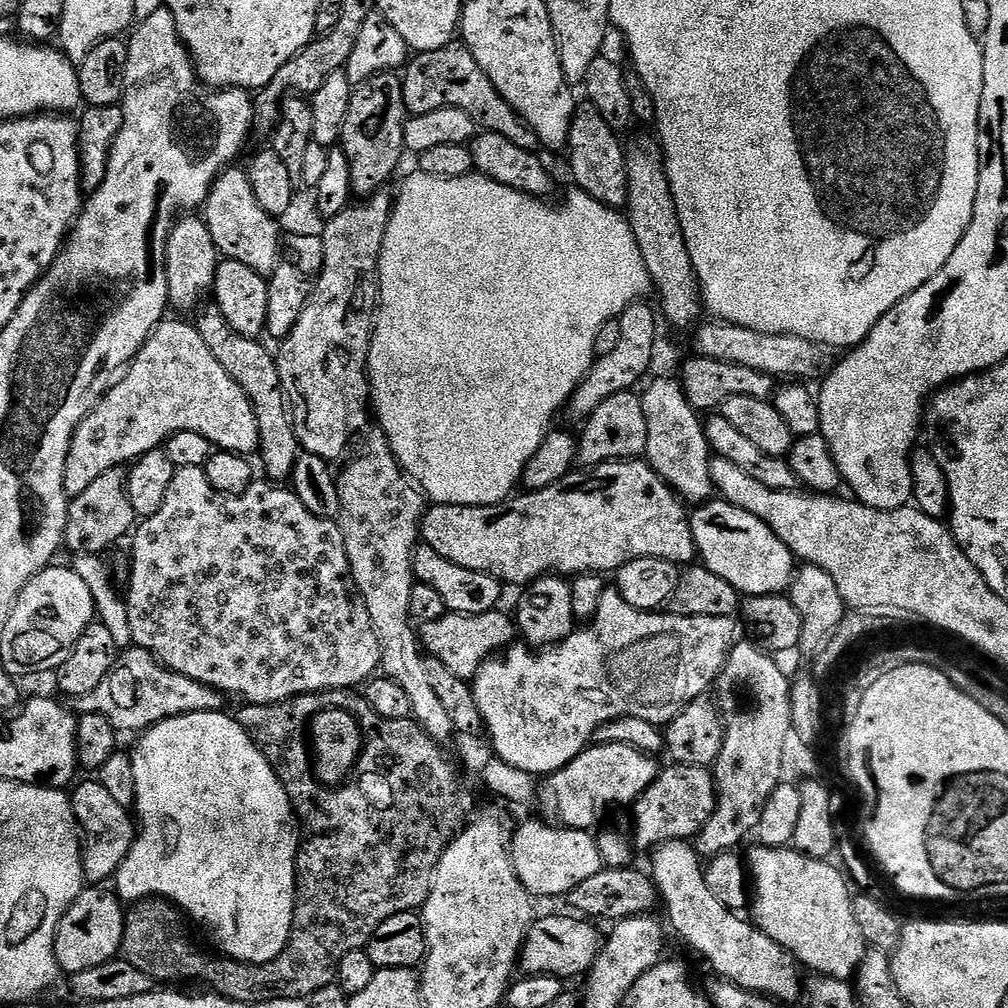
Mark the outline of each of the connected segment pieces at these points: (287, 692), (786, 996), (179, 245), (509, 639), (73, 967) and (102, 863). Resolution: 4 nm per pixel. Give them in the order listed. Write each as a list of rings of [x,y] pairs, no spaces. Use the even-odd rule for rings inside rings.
[[[177,468],[174,478],[170,482],[170,486],[166,490],[166,498],[162,498],[162,506],[158,506],[158,514],[153,516],[145,516],[135,525],[134,531],[131,533],[130,541],[132,540],[132,573],[128,576],[128,592],[126,588],[126,603],[128,605],[128,621],[130,622],[130,634],[132,635],[132,644],[117,655],[116,667],[111,674],[105,678],[95,690],[90,690],[90,694],[85,696],[75,697],[75,711],[83,714],[86,712],[97,712],[105,716],[110,723],[116,728],[117,733],[136,732],[135,734],[143,733],[145,730],[153,728],[158,722],[169,720],[175,716],[185,716],[191,712],[219,712],[225,707],[224,700],[216,692],[229,692],[232,696],[241,696],[242,701],[249,705],[265,705],[265,704],[280,704],[284,700],[292,697],[305,696],[308,693],[325,693],[330,691],[338,691],[340,689],[355,689],[357,686],[363,685],[365,682],[373,679],[377,675],[380,668],[380,651],[378,650],[378,634],[374,634],[374,626],[370,622],[370,614],[366,610],[366,602],[362,598],[362,594],[358,590],[358,586],[352,577],[352,567],[348,561],[346,554],[346,542],[342,538],[342,530],[339,523],[335,519],[327,520],[321,516],[310,514],[310,510],[306,510],[306,506],[302,506],[302,502],[297,498],[295,492],[288,486],[277,486],[272,482],[252,483],[244,492],[229,494],[227,492],[219,492],[214,486],[210,486],[210,482],[206,478],[203,468]],[[148,652],[153,652],[162,663],[168,668],[163,668],[154,657]]]
[[[670,840],[665,844],[659,844],[651,853],[652,868],[650,875],[656,884],[656,891],[662,901],[662,908],[668,911],[667,927],[676,931],[676,936],[692,952],[697,952],[710,967],[715,975],[722,980],[729,980],[731,984],[737,984],[748,992],[756,992],[759,996],[769,997],[777,1002],[783,1000],[801,999],[802,980],[800,984],[800,972],[796,960],[788,952],[784,951],[774,938],[762,934],[762,930],[752,923],[751,919],[745,918],[741,913],[731,912],[714,894],[710,894],[710,886],[706,886],[704,877],[704,864],[699,853],[689,841]]]
[[[184,214],[173,223],[171,232],[168,233],[168,250],[166,253],[166,263],[168,265],[168,302],[173,309],[177,308],[177,313],[188,314],[192,312],[204,299],[209,299],[216,268],[220,265],[222,257],[220,251],[214,246],[214,238],[210,238],[210,230],[203,219],[196,214]]]
[[[503,610],[473,616],[446,614],[441,620],[435,620],[433,624],[425,624],[422,628],[422,644],[427,655],[442,662],[446,670],[450,670],[453,676],[465,682],[471,681],[488,657],[497,655],[501,650],[509,647],[517,636],[518,629],[513,617],[509,613],[507,616]]]
[[[85,887],[60,920],[54,938],[54,958],[61,973],[71,974],[90,970],[90,966],[102,966],[102,962],[120,956],[126,908],[111,891],[103,892],[100,888],[103,887]]]
[[[99,779],[82,780],[71,789],[70,795],[76,823],[82,833],[84,879],[88,882],[111,881],[115,877],[120,861],[124,860],[132,841],[135,839],[134,820],[129,809],[123,808],[107,792],[106,786],[100,784]]]

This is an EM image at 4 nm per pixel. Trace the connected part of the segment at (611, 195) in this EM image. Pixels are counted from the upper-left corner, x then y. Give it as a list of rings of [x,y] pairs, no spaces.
[[[587,102],[577,103],[566,149],[568,164],[572,167],[573,178],[576,179],[574,181],[575,187],[582,189],[586,194],[590,194],[590,198],[602,202],[607,208],[617,210],[623,209],[628,203],[628,175],[624,169],[626,148],[623,143],[620,145],[620,139],[621,137],[606,122],[606,118],[602,118],[602,114],[598,114],[598,106]]]

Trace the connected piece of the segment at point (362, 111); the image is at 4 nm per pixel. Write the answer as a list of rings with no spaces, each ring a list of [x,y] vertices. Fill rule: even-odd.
[[[381,72],[379,76],[372,76],[359,85],[352,93],[349,113],[346,114],[342,127],[344,141],[342,147],[346,158],[350,162],[350,178],[352,190],[357,197],[367,198],[385,187],[384,183],[396,172],[400,159],[406,156],[404,146],[404,122],[406,119],[406,88],[401,77],[391,72]]]

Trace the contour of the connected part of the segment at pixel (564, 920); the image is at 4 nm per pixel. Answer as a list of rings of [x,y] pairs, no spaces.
[[[575,915],[544,916],[533,919],[528,933],[524,935],[524,945],[520,947],[518,961],[521,969],[529,976],[583,977],[591,968],[600,952],[602,936],[596,933],[597,925]]]

